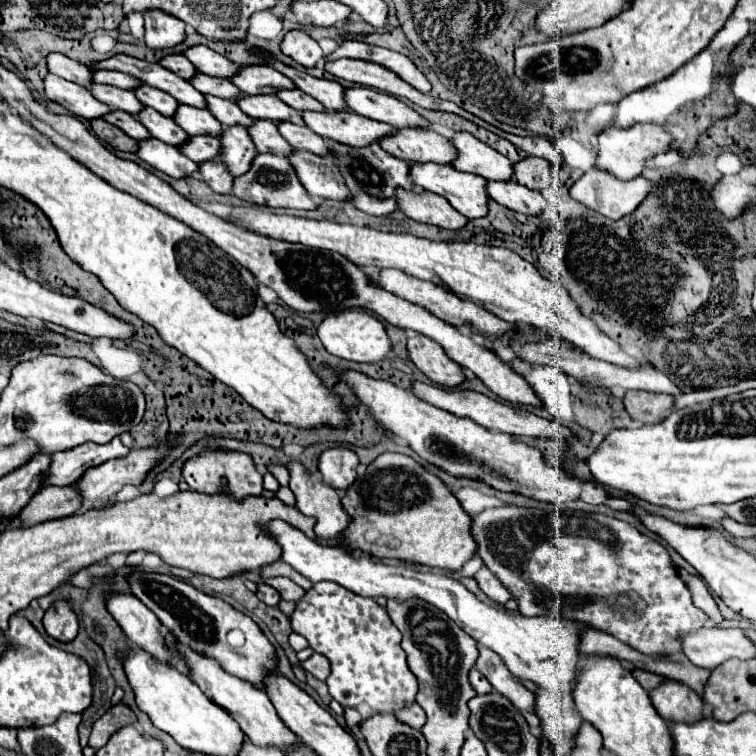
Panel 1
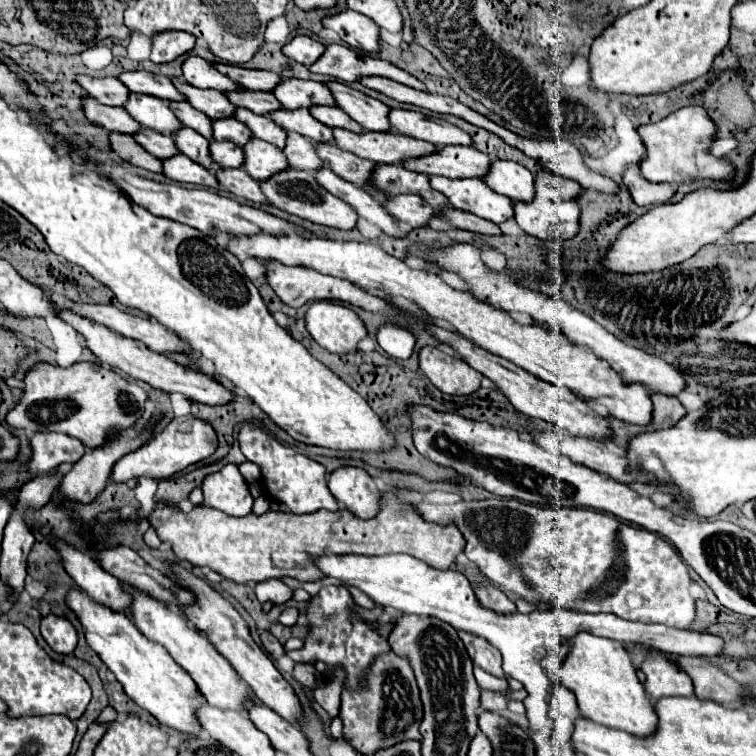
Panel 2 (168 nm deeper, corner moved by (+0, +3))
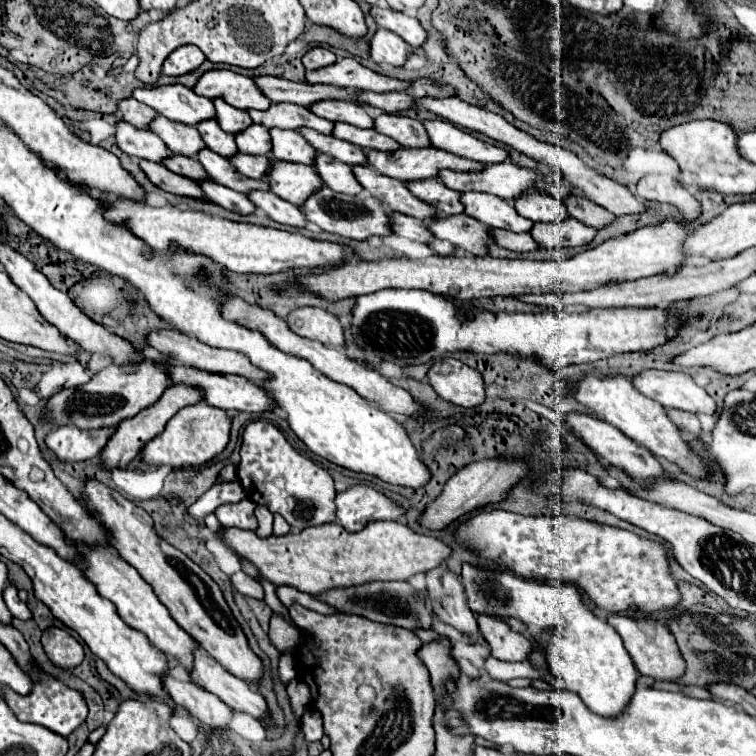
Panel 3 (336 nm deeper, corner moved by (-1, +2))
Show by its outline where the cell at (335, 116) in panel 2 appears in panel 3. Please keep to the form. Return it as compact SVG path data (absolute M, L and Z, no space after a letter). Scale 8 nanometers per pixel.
M335 123L335 137L345 139L353 145L359 145L363 149L375 149L375 151L397 151L401 149L401 145L397 141L393 141L387 135L381 135L373 129L353 129L351 125L337 125Z

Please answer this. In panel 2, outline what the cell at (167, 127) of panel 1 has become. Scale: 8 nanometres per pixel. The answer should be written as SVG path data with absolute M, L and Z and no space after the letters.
M180 126L176 132L172 132L172 140L176 142L176 148L180 152L184 152L186 156L192 156L192 160L198 160L198 164L218 170L212 164L212 158L208 156L208 140L202 134L198 134L196 130L192 130L188 126Z

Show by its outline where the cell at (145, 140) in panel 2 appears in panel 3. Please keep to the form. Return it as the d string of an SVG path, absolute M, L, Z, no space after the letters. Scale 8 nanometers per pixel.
M171 155L169 161L165 161L167 169L177 173L177 175L183 175L195 183L201 183L205 179L209 179L207 171L201 167L199 161L191 161L189 157L177 157L177 155Z

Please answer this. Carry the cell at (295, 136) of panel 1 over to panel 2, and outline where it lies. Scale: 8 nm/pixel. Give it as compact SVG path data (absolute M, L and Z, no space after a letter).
M316 142L314 146L316 146L316 154L322 158L322 162L332 166L332 170L340 178L344 178L352 184L358 184L366 192L378 196L380 202L386 200L386 196L382 192L376 192L374 188L368 188L368 184L364 184L364 180L368 180L368 172L372 172L372 162L370 160L364 160L364 158L352 154L352 152L340 150L330 142Z

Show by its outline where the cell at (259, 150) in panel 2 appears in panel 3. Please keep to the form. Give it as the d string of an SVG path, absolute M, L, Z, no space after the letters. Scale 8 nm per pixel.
M273 161L273 173L265 177L271 185L271 191L281 199L303 207L305 197L313 195L323 187L323 181L317 169L309 165L289 165L287 161Z

